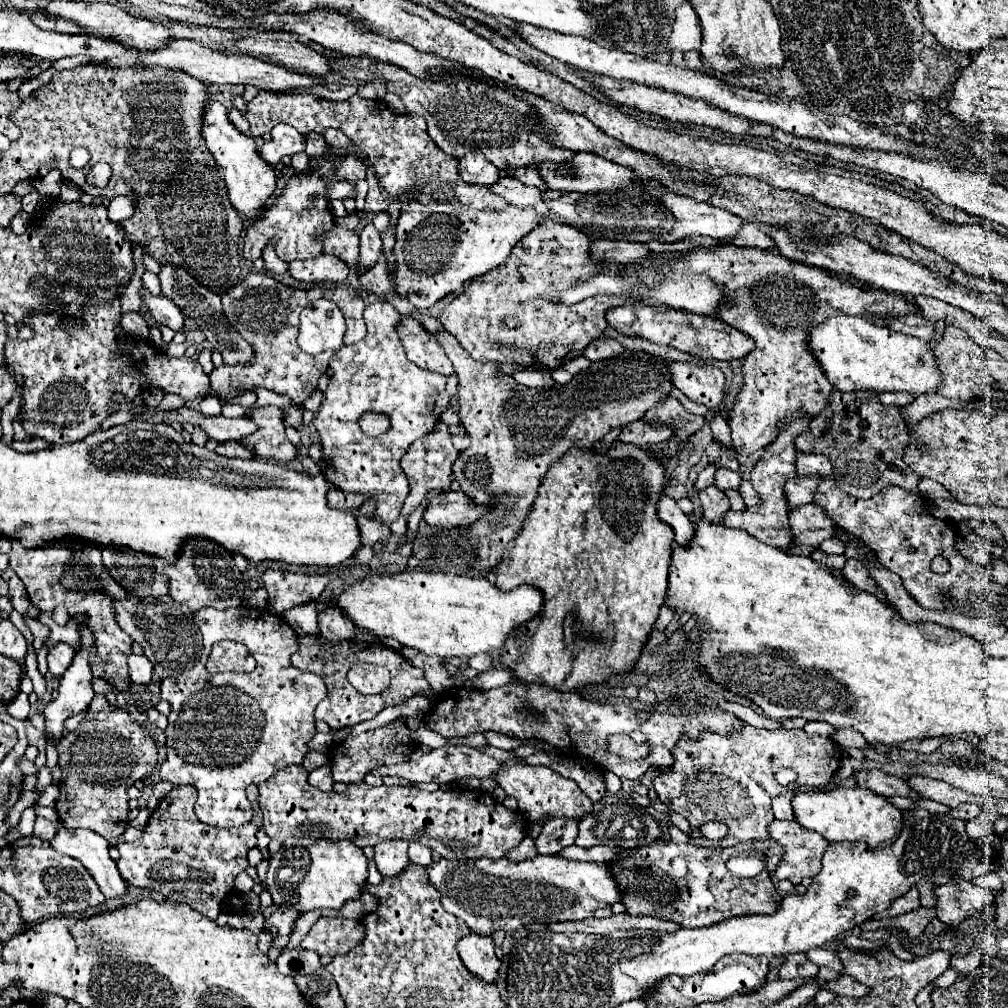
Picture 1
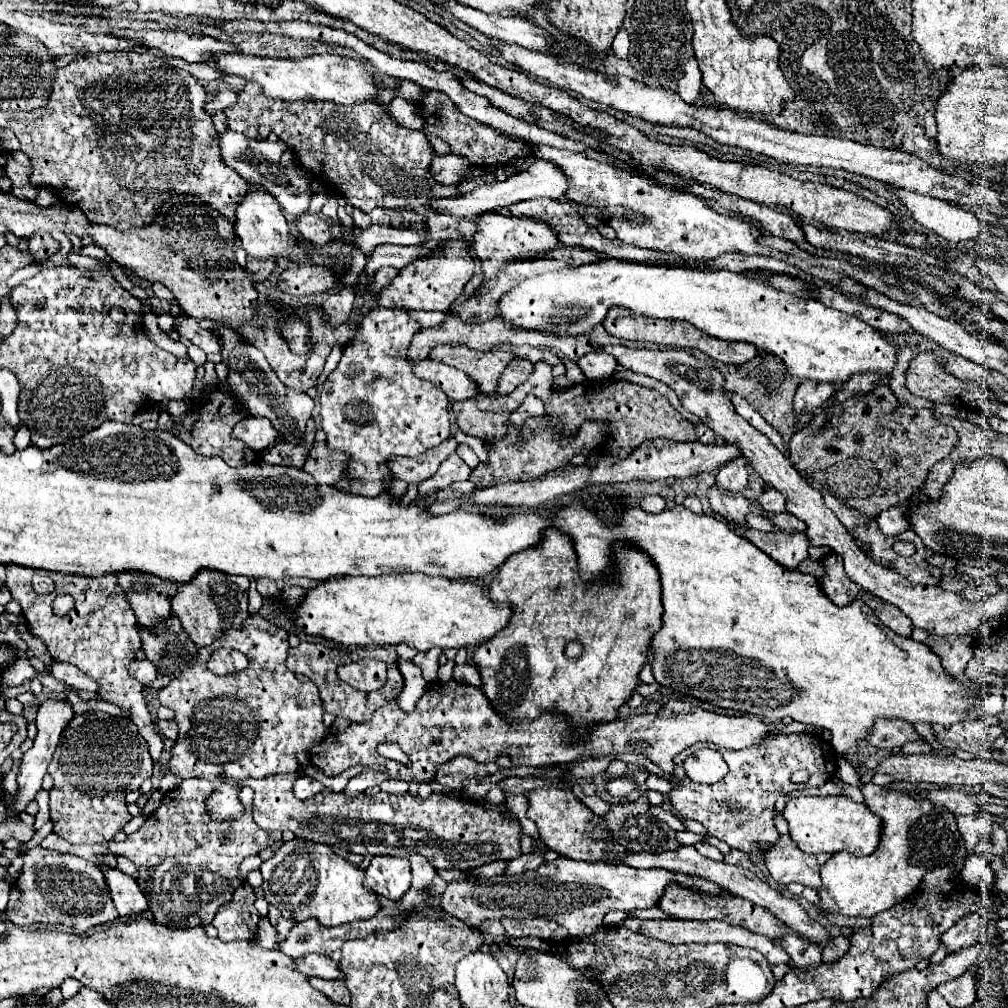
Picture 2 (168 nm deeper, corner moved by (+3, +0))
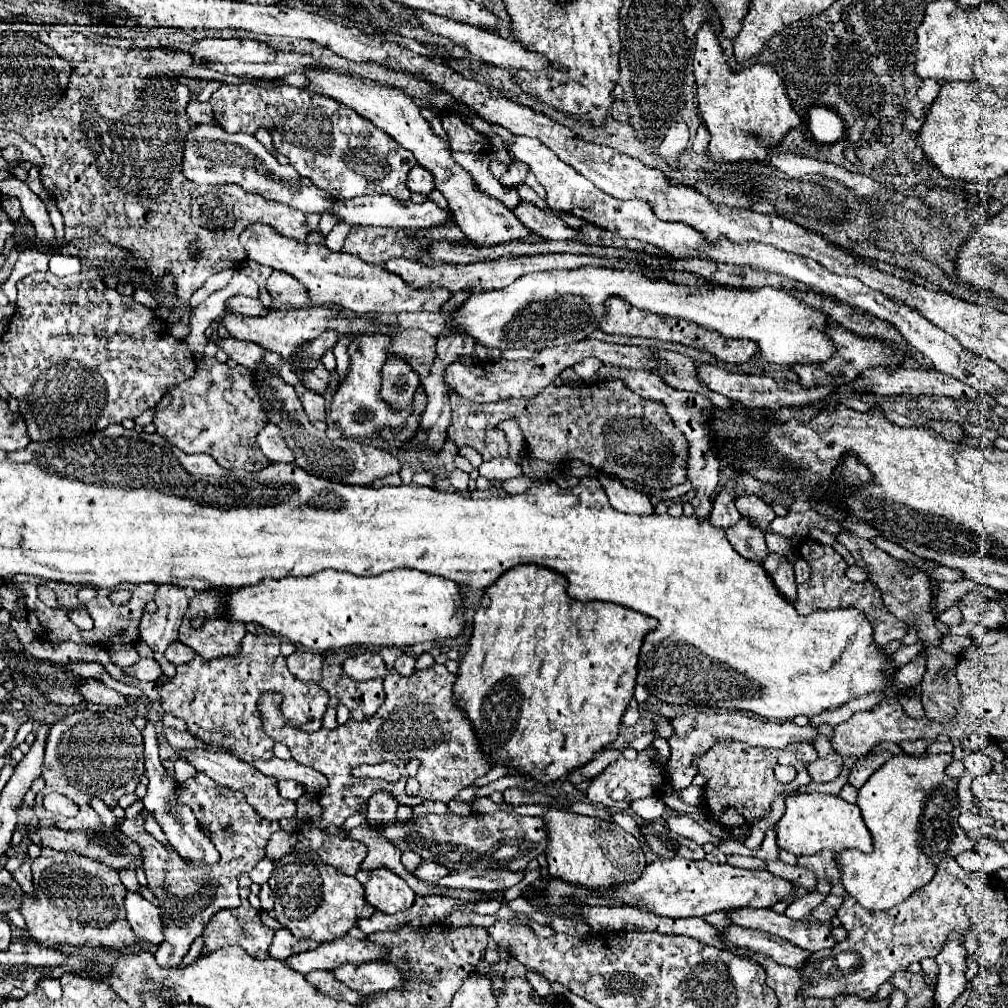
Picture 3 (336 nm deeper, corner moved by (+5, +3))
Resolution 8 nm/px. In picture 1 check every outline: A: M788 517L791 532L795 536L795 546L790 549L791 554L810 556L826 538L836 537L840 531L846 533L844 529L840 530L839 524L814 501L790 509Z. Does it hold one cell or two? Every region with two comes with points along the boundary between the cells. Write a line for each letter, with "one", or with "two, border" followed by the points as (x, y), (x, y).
A: one

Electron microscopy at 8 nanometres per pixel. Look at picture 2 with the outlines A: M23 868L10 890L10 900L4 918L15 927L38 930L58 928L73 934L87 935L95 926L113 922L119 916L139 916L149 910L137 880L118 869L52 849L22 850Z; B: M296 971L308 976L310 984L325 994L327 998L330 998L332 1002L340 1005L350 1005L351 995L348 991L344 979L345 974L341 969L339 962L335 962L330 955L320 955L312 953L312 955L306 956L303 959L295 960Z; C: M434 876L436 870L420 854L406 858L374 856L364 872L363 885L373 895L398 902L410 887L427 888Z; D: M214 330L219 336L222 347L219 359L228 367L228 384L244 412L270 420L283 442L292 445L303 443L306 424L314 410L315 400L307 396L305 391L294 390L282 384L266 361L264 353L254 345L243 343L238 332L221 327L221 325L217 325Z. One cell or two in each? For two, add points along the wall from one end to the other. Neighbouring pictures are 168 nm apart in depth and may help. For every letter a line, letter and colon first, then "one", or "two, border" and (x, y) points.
A: two, border (99, 865), (103, 871), (111, 900), (119, 915)
B: two, border (309, 979), (312, 976), (316, 976), (326, 979), (340, 979), (342, 981)
C: two, border (407, 856), (410, 871), (411, 886)
D: one

